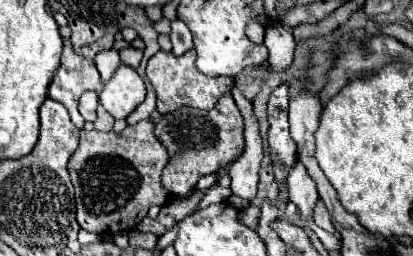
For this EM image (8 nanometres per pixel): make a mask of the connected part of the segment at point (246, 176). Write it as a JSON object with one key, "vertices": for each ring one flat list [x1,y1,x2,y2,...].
{"vertices":[[234,85,232,87,232,97,236,99,236,105,244,117,244,137,246,137,246,147,240,159,234,161,230,167,230,177,232,177,232,191,234,195,252,201,254,195,254,185,258,185,258,169,262,161,262,139,258,135,258,125,252,115,252,103,240,93,240,89]]}

